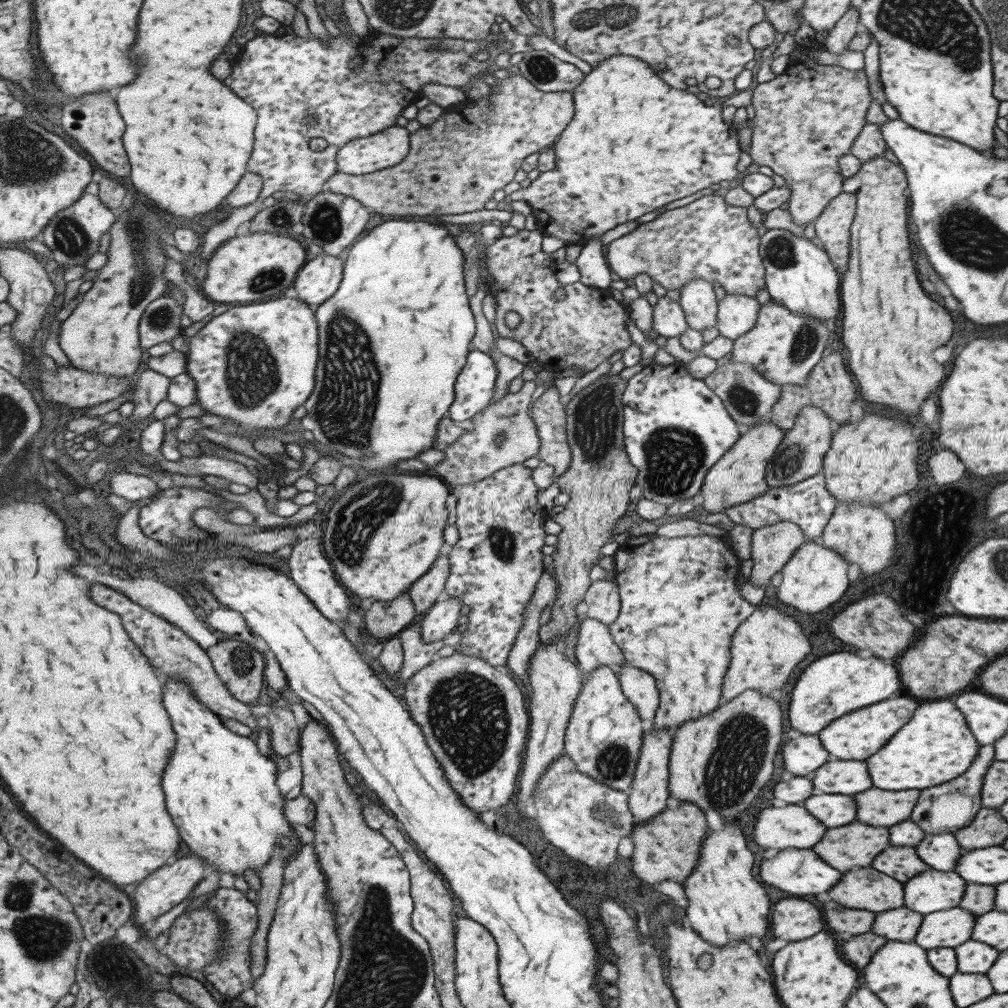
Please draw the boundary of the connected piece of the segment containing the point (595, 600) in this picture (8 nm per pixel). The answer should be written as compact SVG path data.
M613 579L591 581L582 602L587 605L587 618L609 626L617 618L620 609L616 582Z

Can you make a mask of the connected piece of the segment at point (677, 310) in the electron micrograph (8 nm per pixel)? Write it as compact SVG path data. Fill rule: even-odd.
M666 295L657 297L652 306L653 330L659 336L677 337L687 329L683 311L679 303L669 299Z

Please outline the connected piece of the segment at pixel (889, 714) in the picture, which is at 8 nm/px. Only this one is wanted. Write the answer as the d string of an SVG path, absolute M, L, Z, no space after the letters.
M887 698L879 704L871 704L867 708L859 708L855 712L849 712L845 716L839 716L837 720L831 720L825 728L817 732L817 738L821 746L837 760L865 760L871 756L877 748L881 748L909 718L915 710L915 702L907 698Z

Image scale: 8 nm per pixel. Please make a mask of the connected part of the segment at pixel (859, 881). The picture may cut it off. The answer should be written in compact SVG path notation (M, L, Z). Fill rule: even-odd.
M853 868L843 872L839 882L827 894L847 908L869 912L903 906L903 886L873 868Z

